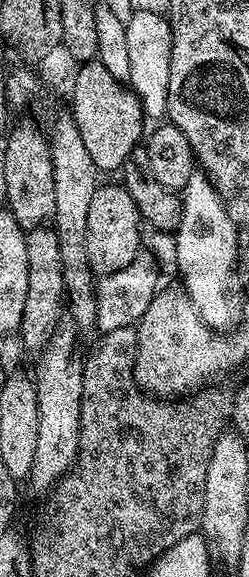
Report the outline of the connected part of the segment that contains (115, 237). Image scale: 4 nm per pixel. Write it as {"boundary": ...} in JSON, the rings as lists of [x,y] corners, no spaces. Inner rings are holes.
{"boundary":[[[103,184],[95,191],[93,201],[89,203],[89,232],[85,232],[85,244],[91,273],[96,276],[121,272],[121,268],[129,268],[129,264],[133,264],[133,260],[140,257],[139,209],[137,204],[133,204],[133,196],[129,196],[129,192],[122,184]]]}

